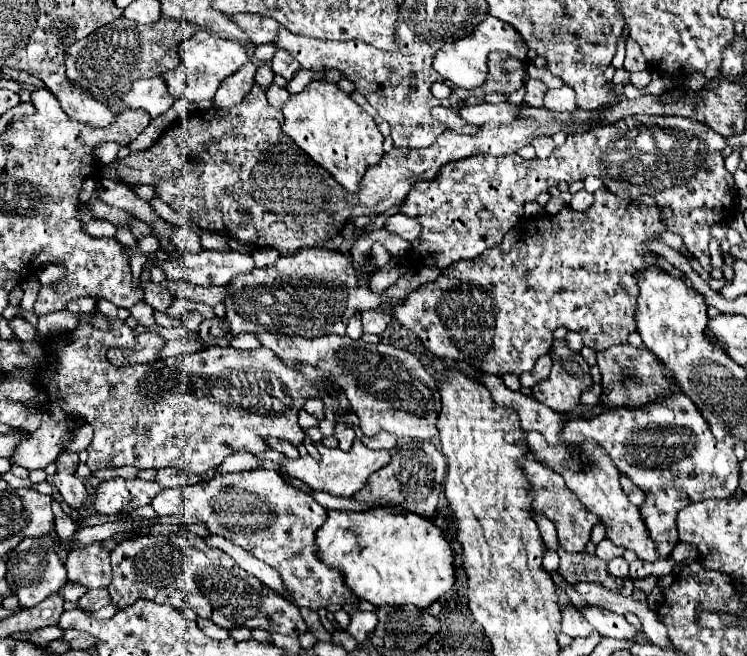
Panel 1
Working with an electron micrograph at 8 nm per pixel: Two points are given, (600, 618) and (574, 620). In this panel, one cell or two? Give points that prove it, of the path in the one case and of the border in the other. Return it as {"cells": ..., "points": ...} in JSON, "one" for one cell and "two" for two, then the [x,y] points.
{"cells":"two","points":[[581,610],[581,612],[584,614],[584,617],[590,622],[590,625],[593,625],[593,628],[595,630]]}

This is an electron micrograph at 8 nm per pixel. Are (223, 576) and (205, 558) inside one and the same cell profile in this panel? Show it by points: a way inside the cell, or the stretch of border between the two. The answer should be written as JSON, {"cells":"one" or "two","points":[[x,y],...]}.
{"cells":"one","points":[[207,571]]}

